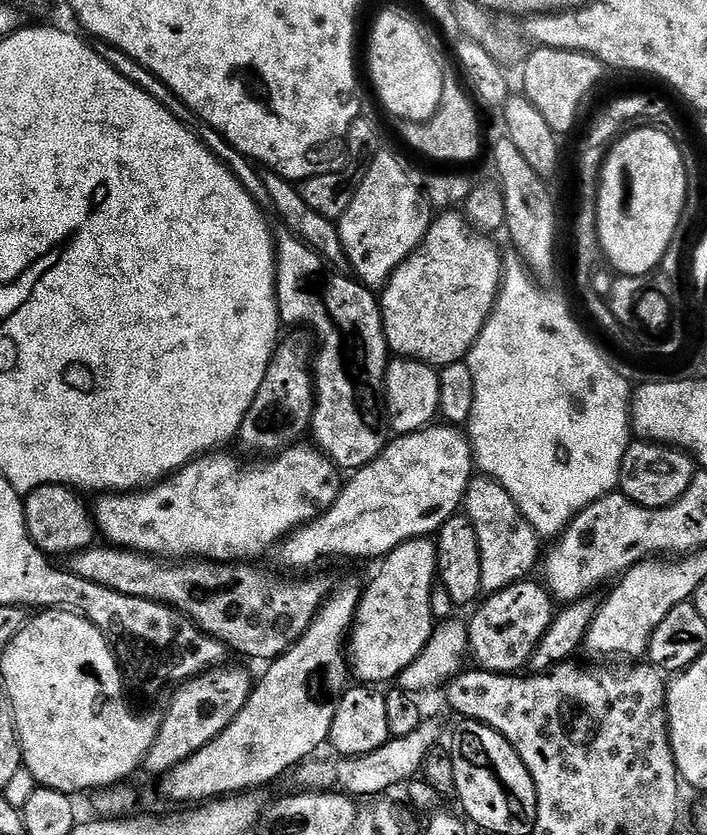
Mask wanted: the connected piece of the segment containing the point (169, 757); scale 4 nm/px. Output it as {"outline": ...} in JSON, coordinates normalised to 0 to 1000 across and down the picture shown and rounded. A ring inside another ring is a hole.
{"outline":[[[307,798],[262,813],[256,824],[242,830],[240,842],[232,855],[232,863],[221,880],[221,887],[212,893],[201,916],[202,923],[211,925],[216,932],[225,932],[246,917],[263,913],[286,893],[291,893],[348,846],[351,832],[359,823],[359,810],[345,800],[320,800]]]}

